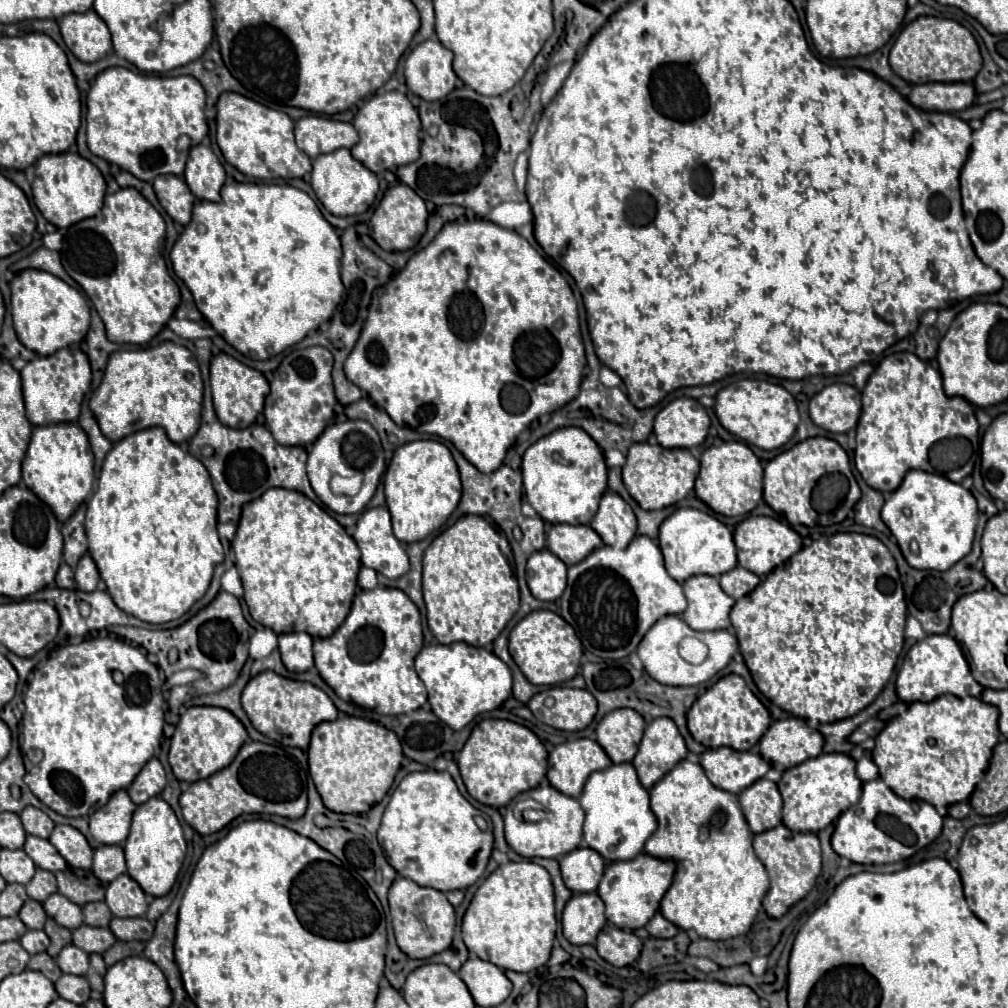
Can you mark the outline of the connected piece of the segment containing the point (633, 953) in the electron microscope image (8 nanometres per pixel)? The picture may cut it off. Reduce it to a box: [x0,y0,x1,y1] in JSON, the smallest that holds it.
[594,924,642,968]

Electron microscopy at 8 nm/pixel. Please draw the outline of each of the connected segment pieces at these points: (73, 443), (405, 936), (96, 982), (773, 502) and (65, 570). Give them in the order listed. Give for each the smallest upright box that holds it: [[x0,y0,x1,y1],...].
[[22,422,94,522],[388,876,456,958],[86,954,108,992],[764,436,860,526],[56,562,76,588]]

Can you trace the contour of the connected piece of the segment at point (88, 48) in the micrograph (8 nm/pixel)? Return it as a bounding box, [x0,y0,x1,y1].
[60,10,112,62]

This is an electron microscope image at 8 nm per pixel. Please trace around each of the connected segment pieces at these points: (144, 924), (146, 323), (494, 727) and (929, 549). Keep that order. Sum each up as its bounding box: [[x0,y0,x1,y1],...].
[[110,918,154,942],[60,188,180,344],[458,718,548,806],[882,470,978,570]]

